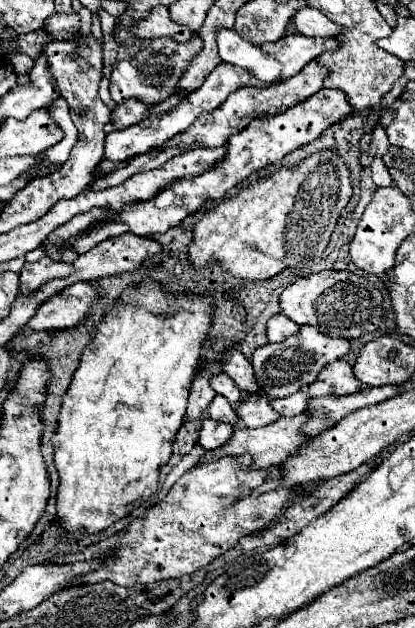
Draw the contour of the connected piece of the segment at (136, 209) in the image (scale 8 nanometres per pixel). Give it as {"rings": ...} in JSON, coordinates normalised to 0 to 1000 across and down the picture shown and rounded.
{"rings":[[[771,142],[766,148],[757,148],[752,154],[742,154],[728,164],[718,164],[713,170],[699,170],[684,180],[631,186],[631,189],[607,189],[588,209],[578,209],[549,221],[545,247],[530,256],[520,256],[506,269],[496,269],[492,275],[467,279],[467,282],[424,285],[414,295],[395,298],[395,304],[386,304],[381,314],[299,330],[294,349],[275,349],[275,355],[246,355],[236,361],[222,361],[217,368],[207,368],[207,374],[198,374],[198,381],[178,381],[178,387],[164,387],[164,390],[173,390],[183,400],[207,403],[212,396],[236,390],[241,384],[294,374],[294,371],[328,371],[342,377],[357,377],[371,371],[400,371],[405,361],[434,358],[453,342],[482,336],[501,320],[530,320],[559,298],[578,295],[602,275],[627,272],[641,263],[675,256],[684,247],[704,244],[708,237],[718,237],[737,228],[761,225],[790,202],[834,189],[848,177],[853,177],[853,170],[843,167],[839,154],[824,145]]]}

